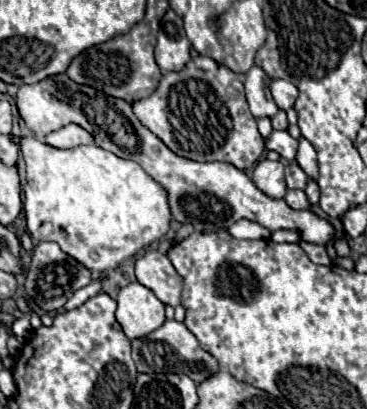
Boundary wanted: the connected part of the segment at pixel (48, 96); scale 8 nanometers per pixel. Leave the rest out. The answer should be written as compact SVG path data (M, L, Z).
M65 73L47 77L33 85L21 85L17 93L17 109L19 107L25 125L33 131L37 139L47 137L49 133L69 123L75 123L87 129L95 137L95 143L99 147L123 159L139 163L157 183L161 183L167 189L173 219L179 223L191 223L195 231L203 233L221 231L229 229L239 219L249 219L257 221L269 231L277 229L297 231L301 235L301 241L307 243L323 245L335 237L335 227L327 219L315 215L309 209L295 211L285 203L285 199L267 197L263 191L255 187L255 183L243 171L237 171L233 165L217 161L197 163L173 155L173 151L169 151L169 147L165 147L161 139L157 139L147 127L139 123L127 101L113 99L101 91L95 91L93 87L77 85Z

